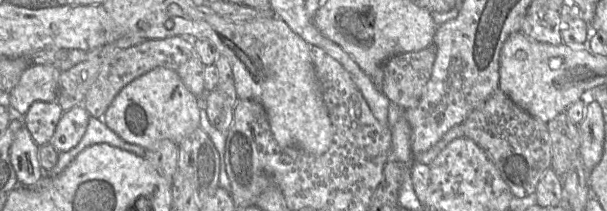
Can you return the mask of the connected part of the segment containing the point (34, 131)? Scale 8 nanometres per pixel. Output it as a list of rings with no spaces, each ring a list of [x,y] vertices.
[[[36,101],[32,104],[25,115],[25,126],[39,147],[50,143],[63,113],[57,102]]]

